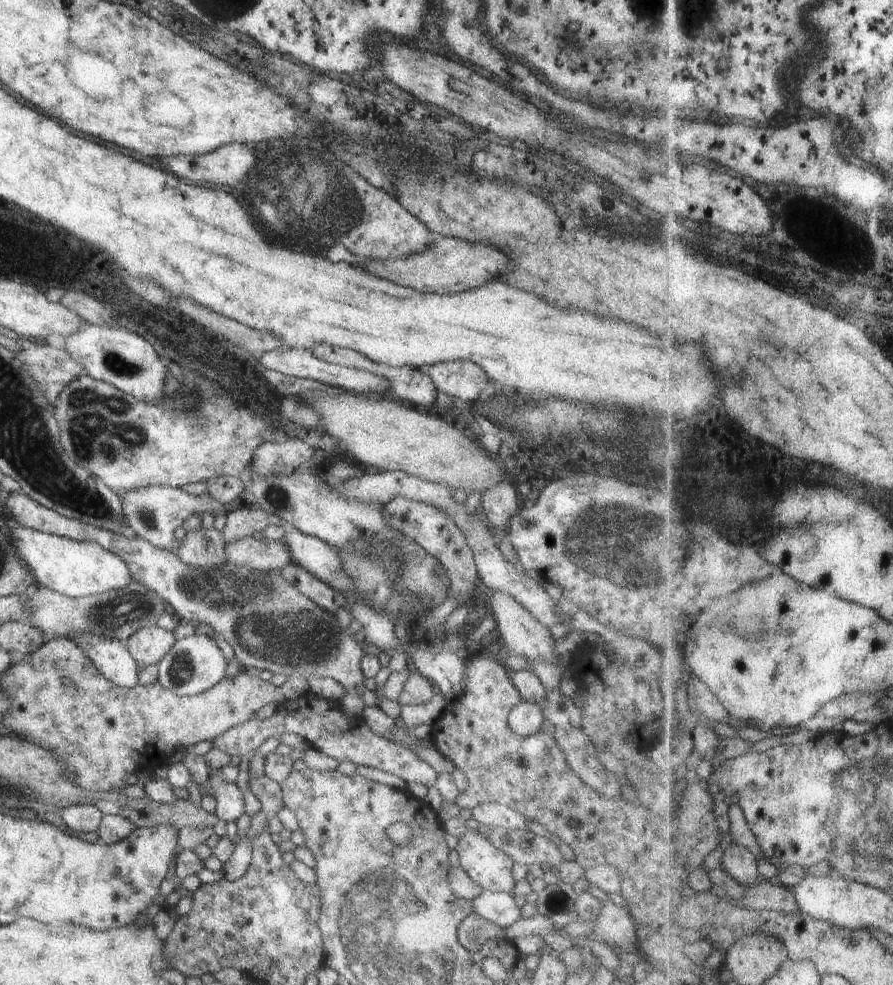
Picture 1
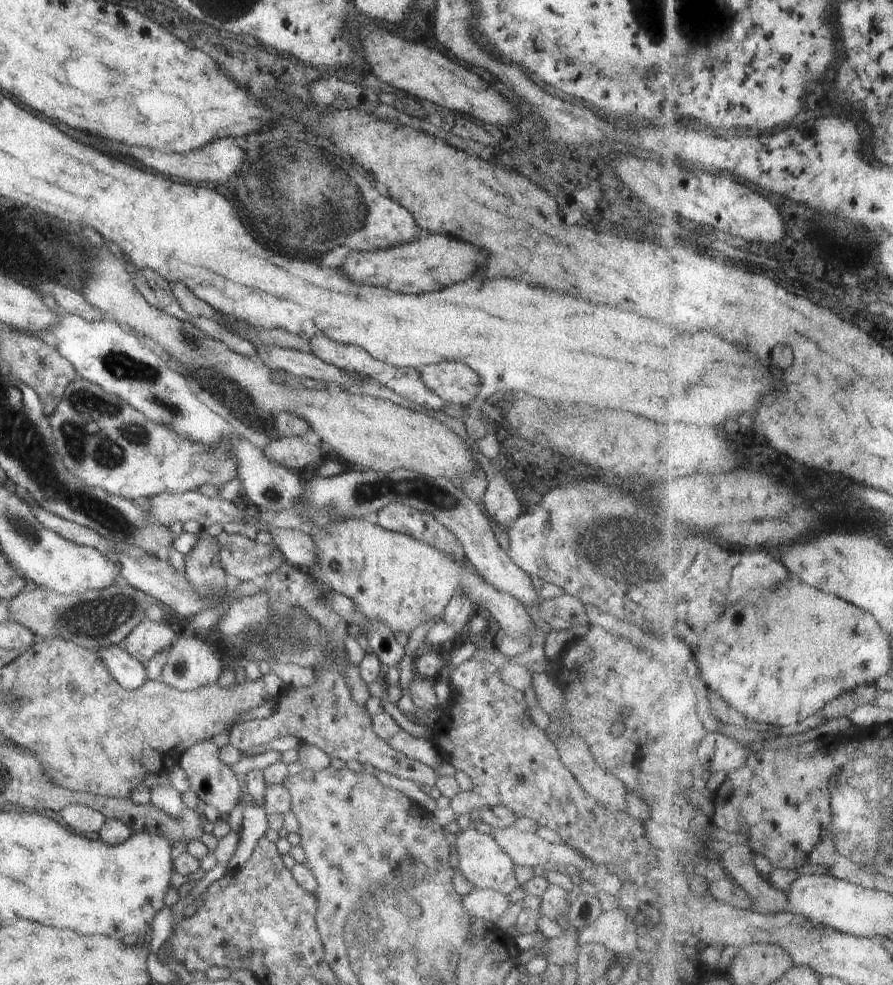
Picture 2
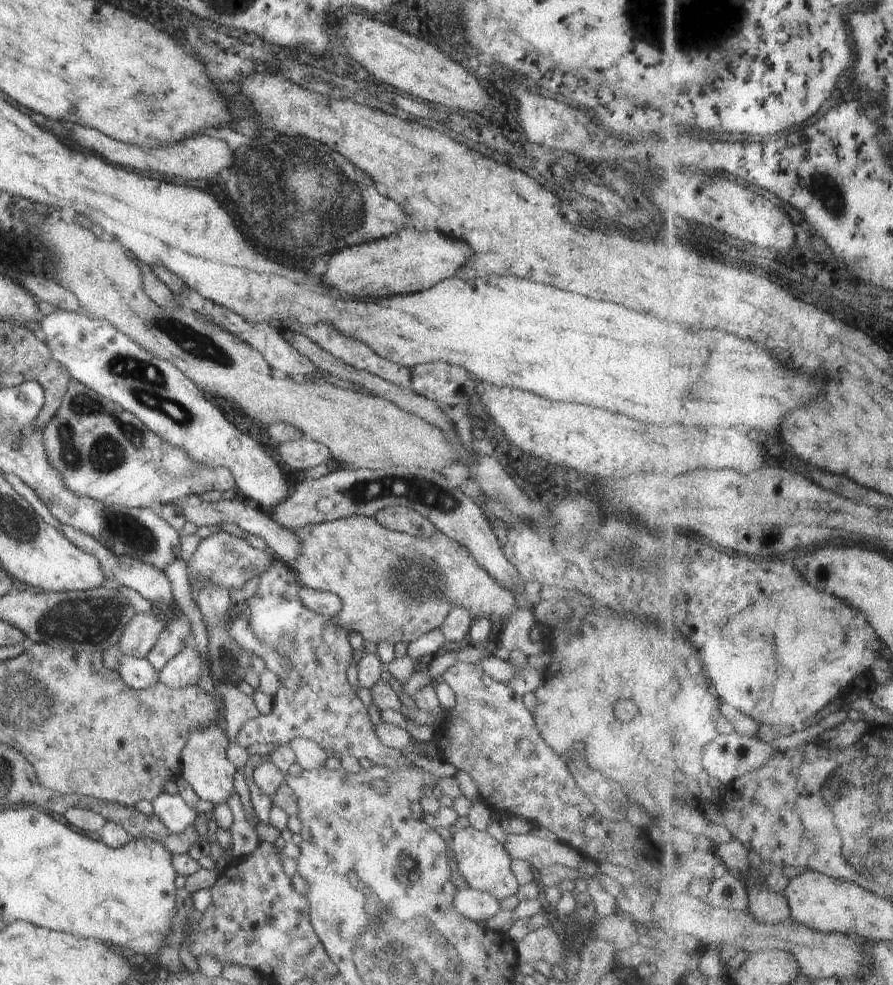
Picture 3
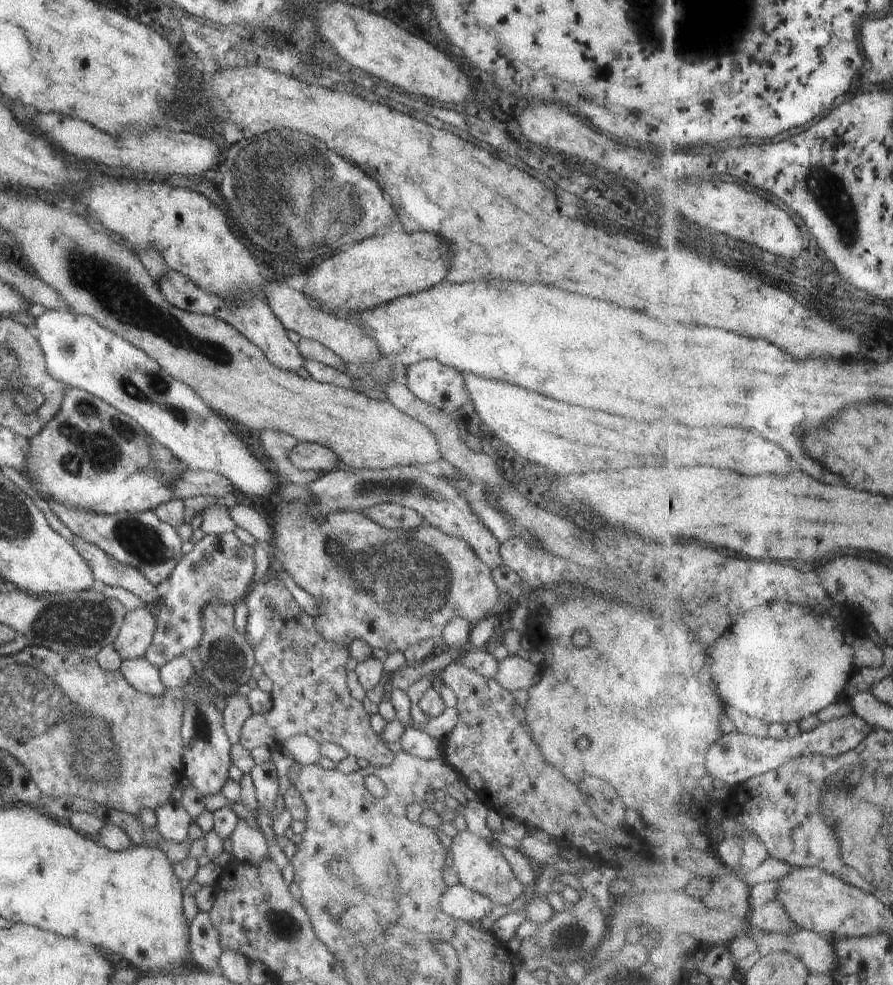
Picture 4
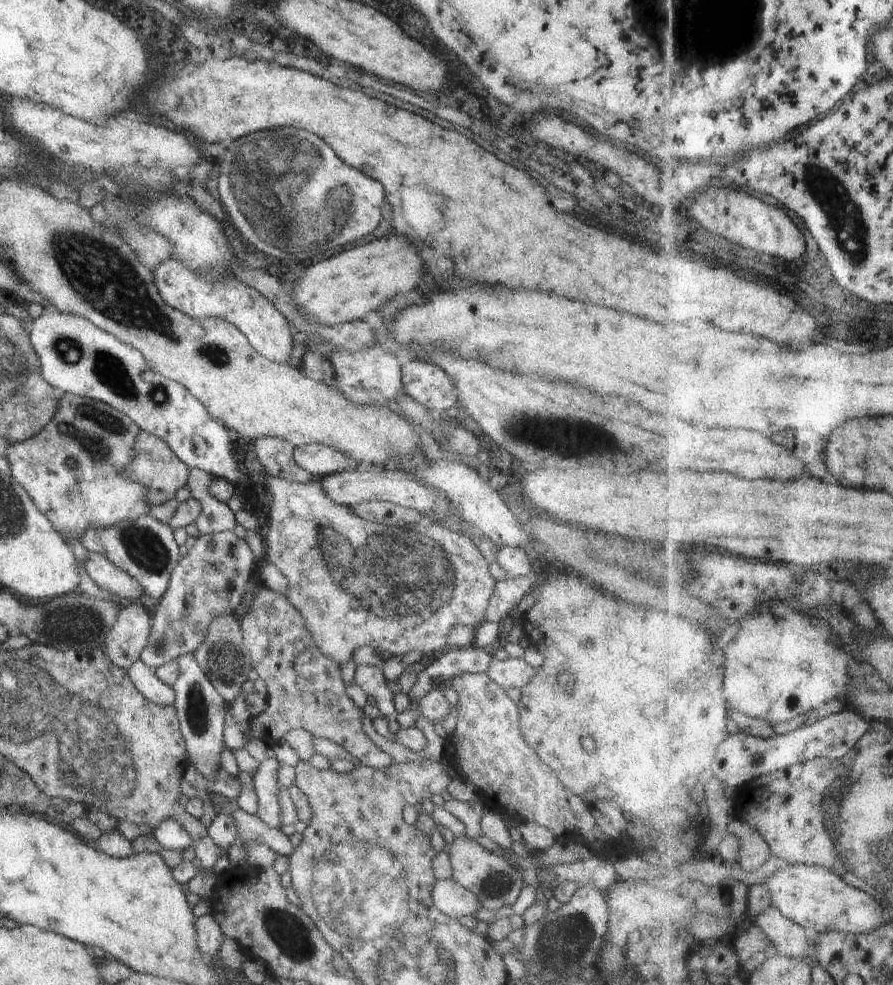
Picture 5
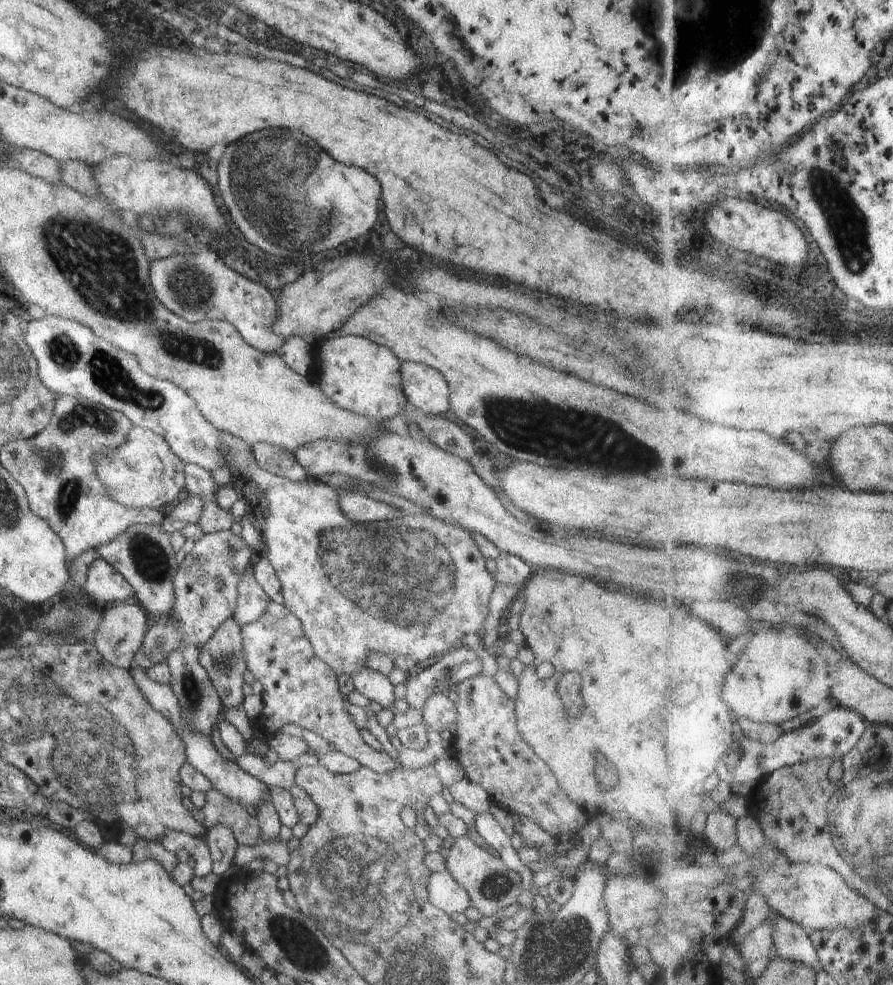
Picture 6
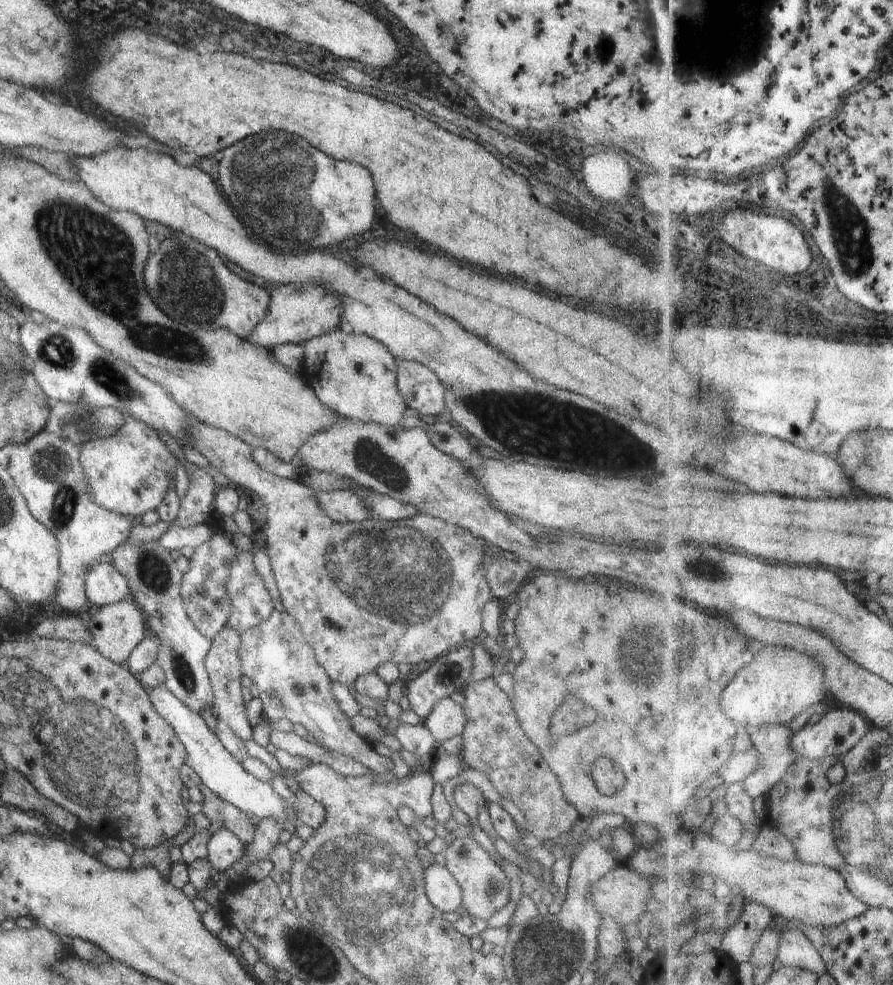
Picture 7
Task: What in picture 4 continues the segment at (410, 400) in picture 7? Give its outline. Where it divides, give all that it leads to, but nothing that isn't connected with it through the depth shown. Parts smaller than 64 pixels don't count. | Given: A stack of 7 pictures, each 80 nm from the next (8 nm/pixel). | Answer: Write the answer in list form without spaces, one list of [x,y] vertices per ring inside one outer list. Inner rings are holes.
[[[436,359],[421,360],[406,368],[406,385],[414,393],[414,396],[428,404],[437,406],[440,410],[448,412],[452,408],[457,408],[461,412],[466,412],[471,400],[461,374],[458,369],[442,364]]]

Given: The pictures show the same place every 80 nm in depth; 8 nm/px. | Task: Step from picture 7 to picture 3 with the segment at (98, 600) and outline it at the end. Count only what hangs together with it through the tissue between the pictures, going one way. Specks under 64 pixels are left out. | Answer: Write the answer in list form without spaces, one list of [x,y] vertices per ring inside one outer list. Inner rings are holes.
[[[60,525],[57,530],[60,531],[72,544],[74,544],[74,546],[77,546],[80,550],[86,551],[87,553],[93,554],[94,558],[99,560],[100,566],[105,574],[105,579],[115,580],[121,586],[126,586],[126,588],[136,590],[140,596],[150,600],[154,605],[161,602],[168,606],[172,606],[172,604],[176,606],[177,603],[172,593],[173,591],[170,580],[164,571],[156,568],[153,564],[146,564],[146,562],[140,560],[134,555],[124,555],[119,557],[118,555],[115,555],[115,552],[107,549],[107,546],[101,545],[98,540],[91,537],[91,534],[78,530],[73,526]]]

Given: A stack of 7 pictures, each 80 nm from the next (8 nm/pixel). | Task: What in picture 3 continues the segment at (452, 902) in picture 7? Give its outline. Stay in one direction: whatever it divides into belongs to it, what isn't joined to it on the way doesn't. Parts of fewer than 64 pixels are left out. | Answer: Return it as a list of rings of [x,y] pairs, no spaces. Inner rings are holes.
[[[472,887],[457,890],[454,898],[454,908],[475,923],[484,922],[502,911],[498,897]]]

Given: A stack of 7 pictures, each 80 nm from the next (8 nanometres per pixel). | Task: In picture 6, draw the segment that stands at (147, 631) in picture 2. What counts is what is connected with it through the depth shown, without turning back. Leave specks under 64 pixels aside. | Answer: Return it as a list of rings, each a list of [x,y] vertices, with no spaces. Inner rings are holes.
[[[135,600],[114,603],[105,607],[102,611],[102,622],[100,622],[98,632],[96,632],[96,637],[94,638],[94,644],[98,653],[108,663],[112,663],[113,666],[131,671],[131,667],[134,665],[134,654],[136,654],[140,646],[142,646],[150,623],[151,618]]]

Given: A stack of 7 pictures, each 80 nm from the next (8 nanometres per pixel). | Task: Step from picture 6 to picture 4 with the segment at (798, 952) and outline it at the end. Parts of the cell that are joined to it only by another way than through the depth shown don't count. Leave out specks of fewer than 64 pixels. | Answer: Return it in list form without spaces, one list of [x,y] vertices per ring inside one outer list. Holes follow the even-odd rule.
[[[775,901],[752,908],[753,924],[758,928],[773,933],[791,933],[797,929],[795,920],[786,910],[784,903]]]

